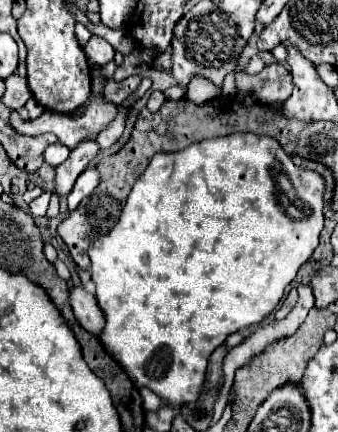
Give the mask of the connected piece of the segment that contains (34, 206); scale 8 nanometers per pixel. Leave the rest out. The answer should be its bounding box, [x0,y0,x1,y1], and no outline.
[29,193,51,217]

